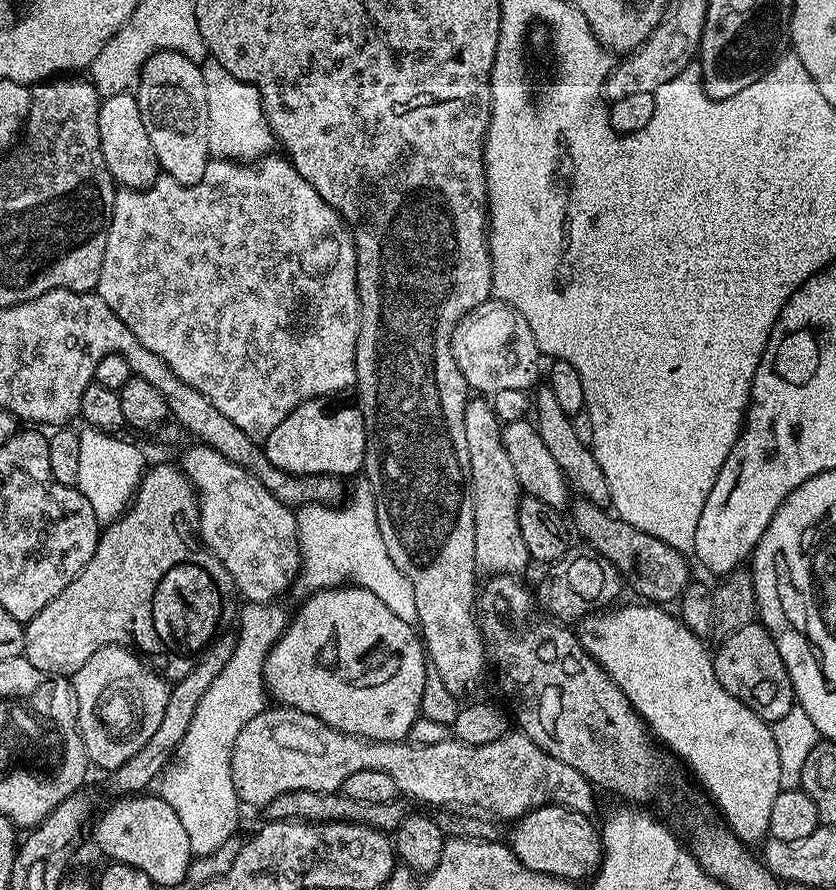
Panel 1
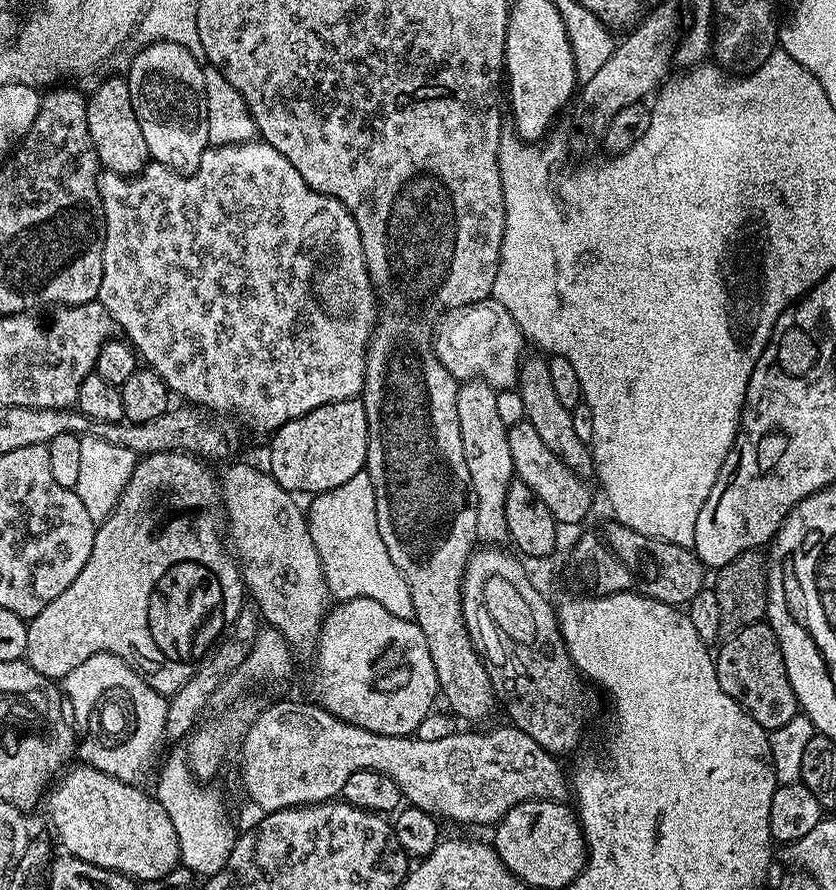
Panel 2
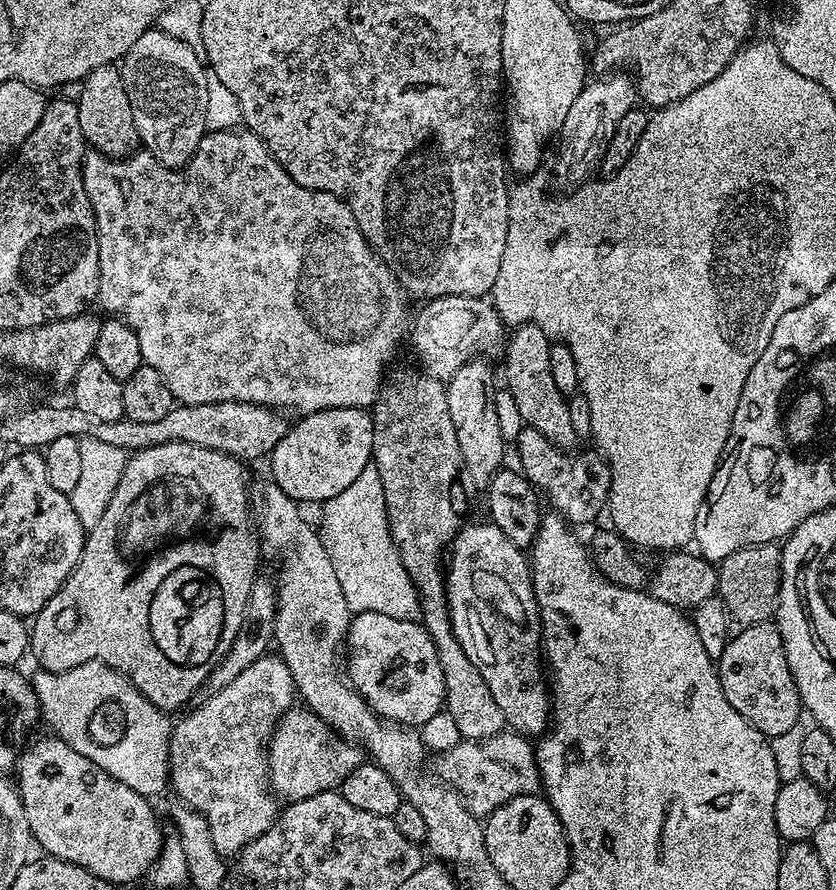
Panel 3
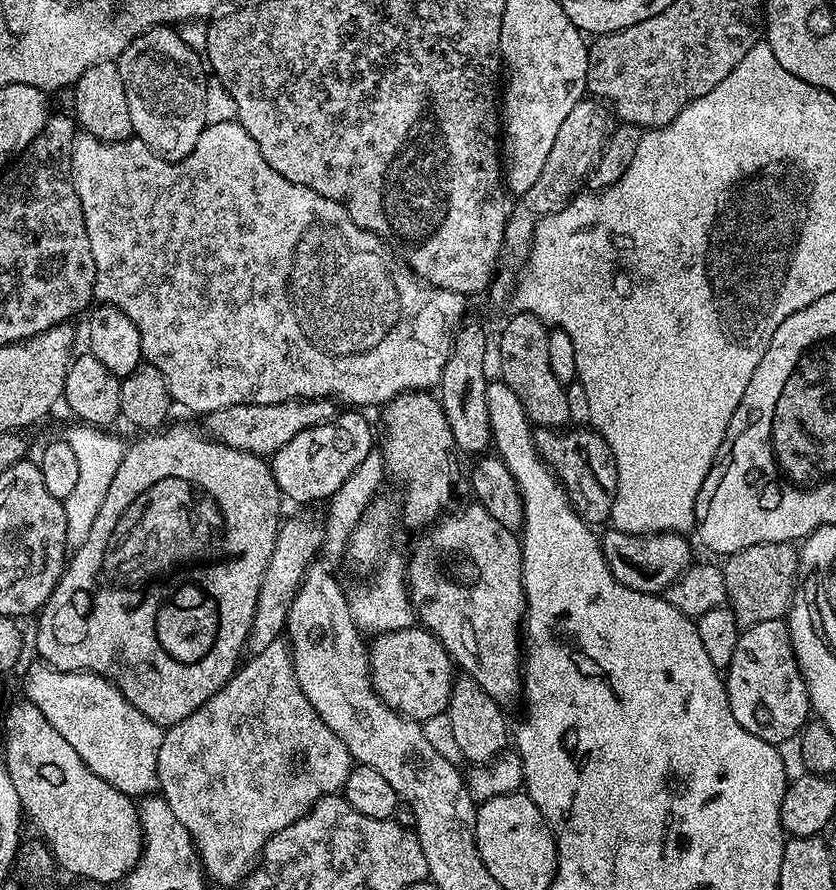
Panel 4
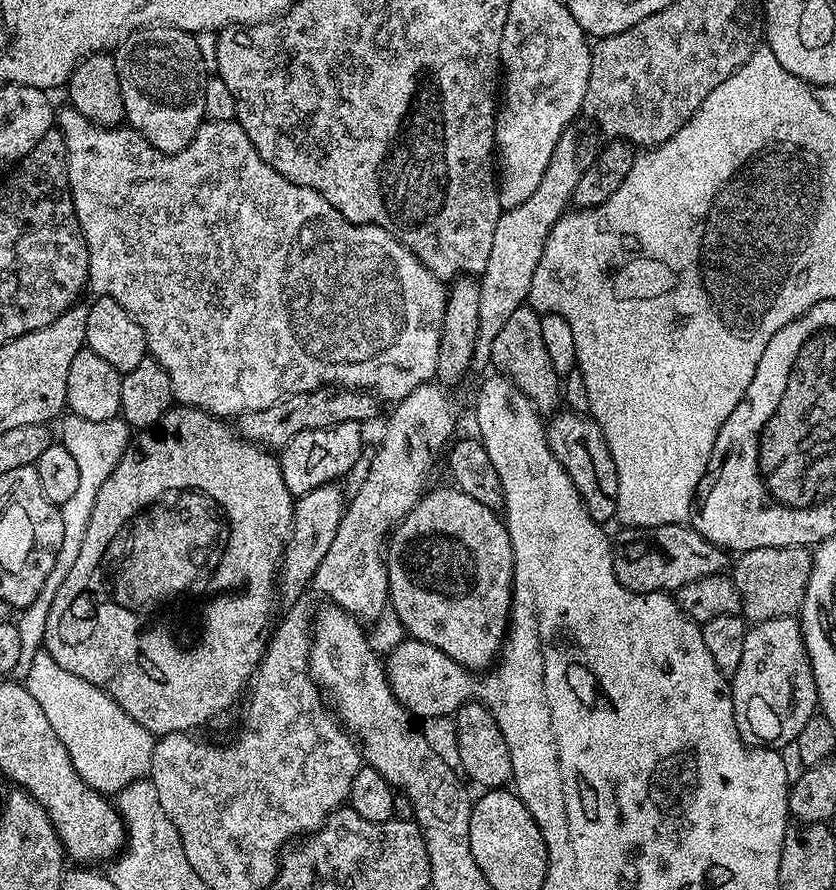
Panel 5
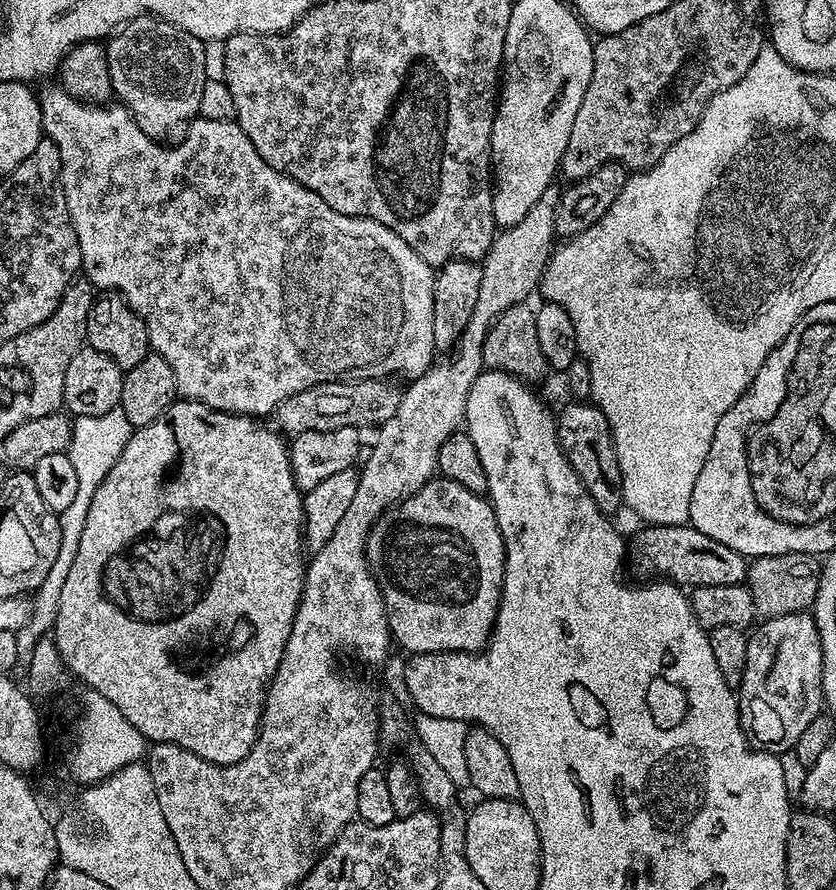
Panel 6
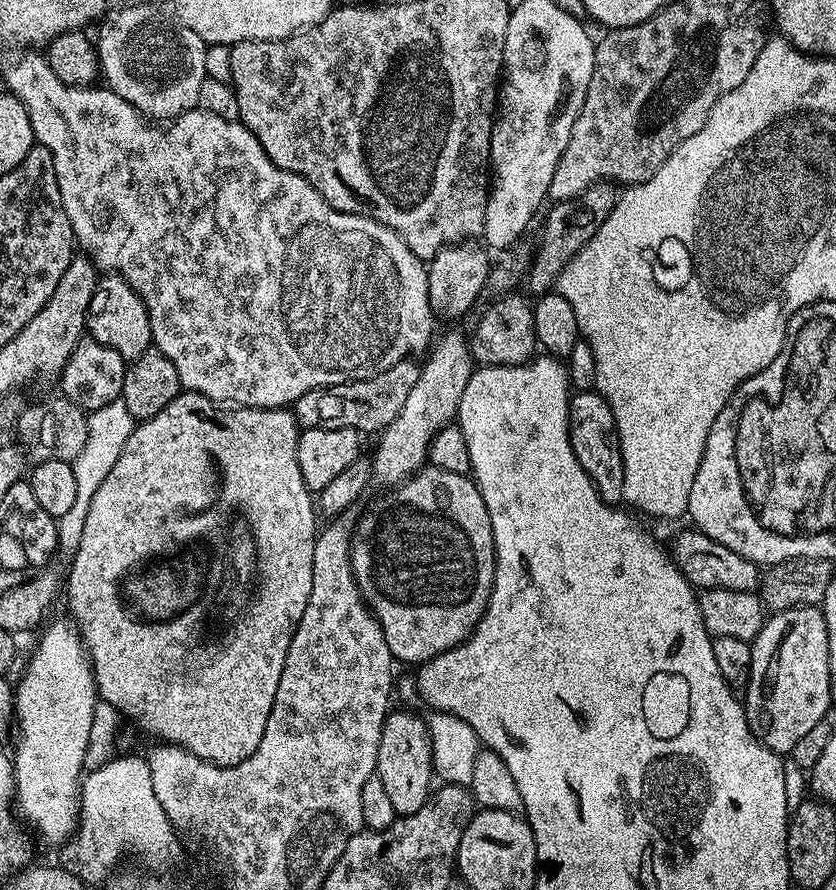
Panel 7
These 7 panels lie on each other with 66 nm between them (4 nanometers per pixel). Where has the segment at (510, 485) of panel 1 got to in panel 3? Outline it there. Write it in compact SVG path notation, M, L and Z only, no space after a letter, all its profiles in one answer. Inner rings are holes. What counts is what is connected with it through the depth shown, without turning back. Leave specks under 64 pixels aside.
M477 358L458 366L452 377L446 382L446 403L450 406L450 419L454 421L454 434L458 434L458 450L463 471L472 475L472 480L480 486L492 481L495 472L499 472L504 460L506 441L502 426L498 426L496 397L490 391L488 383L492 372L484 358Z

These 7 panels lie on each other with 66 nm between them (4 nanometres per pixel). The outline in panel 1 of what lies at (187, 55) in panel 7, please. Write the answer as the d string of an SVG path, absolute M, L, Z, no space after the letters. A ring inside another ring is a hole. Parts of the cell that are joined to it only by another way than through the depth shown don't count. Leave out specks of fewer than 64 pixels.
M156 52L142 66L140 82L134 89L142 122L146 122L163 175L183 184L202 182L210 159L210 84L200 66L181 52Z

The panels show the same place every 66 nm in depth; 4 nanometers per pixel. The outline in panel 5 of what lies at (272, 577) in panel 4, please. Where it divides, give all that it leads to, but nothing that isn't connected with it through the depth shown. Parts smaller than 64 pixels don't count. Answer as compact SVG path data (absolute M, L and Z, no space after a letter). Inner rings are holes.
M333 482L323 484L306 494L295 497L292 506L292 529L288 531L288 540L284 544L284 554L280 557L280 566L278 569L278 600L284 603L284 606L291 606L305 595L304 591L309 591L312 576L322 566L322 558L330 551L330 546L334 542L334 534L338 534L338 526L344 517L346 507L346 494L340 489L339 483Z

